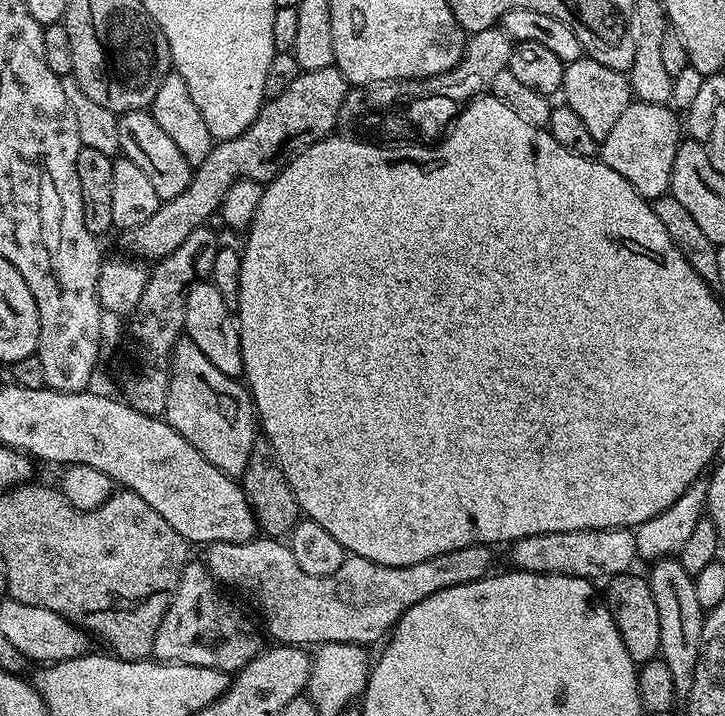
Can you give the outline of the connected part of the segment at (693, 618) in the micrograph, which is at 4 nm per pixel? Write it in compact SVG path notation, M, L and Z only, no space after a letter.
M665 558L655 561L646 572L650 594L654 594L654 606L658 606L658 626L662 630L659 659L670 666L674 676L674 690L677 697L686 698L694 686L694 670L698 666L700 639L706 610L698 602L698 590L693 577L682 570L679 559Z

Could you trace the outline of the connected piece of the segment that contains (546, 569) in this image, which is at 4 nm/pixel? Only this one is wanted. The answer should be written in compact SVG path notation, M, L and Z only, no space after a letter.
M591 528L590 530L566 530L565 532L547 532L537 536L527 536L511 545L513 569L534 574L562 574L577 576L593 582L605 578L622 576L629 571L632 563L637 563L636 537L627 528Z

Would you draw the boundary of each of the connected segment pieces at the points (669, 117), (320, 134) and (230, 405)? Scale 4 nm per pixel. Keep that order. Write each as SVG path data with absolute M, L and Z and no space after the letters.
M641 100L628 104L618 118L618 123L610 129L610 134L600 141L598 159L610 166L617 174L622 174L643 200L657 200L669 191L672 183L674 154L682 139L682 124L676 121L677 113L668 104L647 104Z
M335 66L301 72L286 91L260 105L256 120L238 138L213 143L206 162L193 171L190 186L174 198L161 202L158 210L137 228L127 229L126 236L136 247L135 255L145 261L159 262L164 256L174 254L194 230L205 227L211 216L220 211L224 195L235 180L256 180L267 185L296 156L320 140L337 131L336 123L342 120L344 99L350 85Z
M181 338L171 347L172 364L168 368L163 419L178 430L210 466L227 476L243 477L258 439L258 417L247 387L237 377L222 374L192 340Z

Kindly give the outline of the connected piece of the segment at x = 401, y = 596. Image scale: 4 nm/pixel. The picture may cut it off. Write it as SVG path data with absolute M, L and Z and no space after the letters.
M253 538L246 542L218 542L217 544L207 545L203 549L203 563L207 564L208 572L221 585L229 584L232 588L237 588L244 596L249 596L256 603L256 608L260 611L260 616L264 619L264 624L268 627L268 632L273 636L273 641L279 642L284 646L319 646L321 644L359 644L361 646L372 646L375 640L383 641L389 635L391 629L395 628L400 620L400 615L404 613L410 606L414 606L418 602L422 602L422 598L430 598L430 594L434 594L438 590L446 590L450 586L462 586L466 582L474 582L475 580L483 580L489 575L492 564L493 549L487 544L471 544L470 546L462 546L458 550L450 550L446 554L438 554L434 558L430 558L426 562L418 562L414 566L406 566L405 568L391 568L390 566L382 566L378 562L370 562L361 556L349 555L342 562L342 566L338 566L338 570L334 570L334 574L326 574L325 576L315 576L314 574L306 574L306 570L302 570L302 566L298 566L298 562L294 562L294 554L291 547L287 543L281 542L276 538Z

